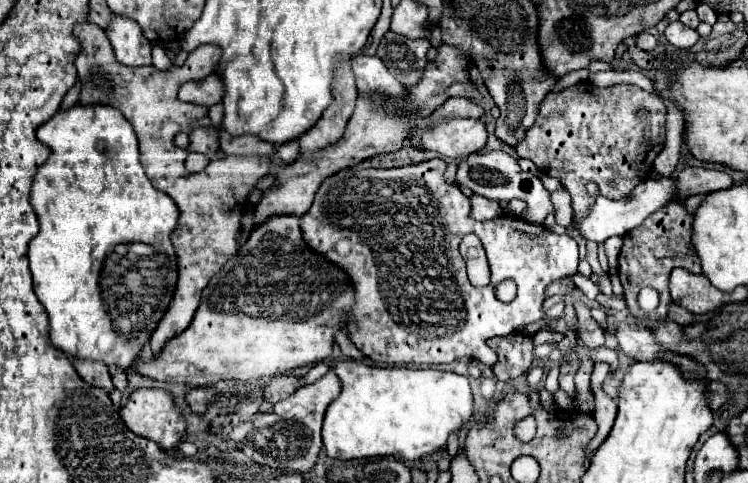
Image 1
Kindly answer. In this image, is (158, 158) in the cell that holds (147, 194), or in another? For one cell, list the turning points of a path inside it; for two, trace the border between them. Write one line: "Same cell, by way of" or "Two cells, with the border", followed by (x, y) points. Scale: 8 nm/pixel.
Two cells, with the border (133, 128), (139, 142), (140, 160), (148, 178), (152, 181), (156, 190), (164, 192), (174, 201), (174, 204), (176, 204), (180, 211), (179, 219)

